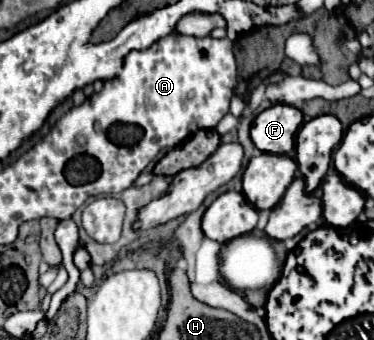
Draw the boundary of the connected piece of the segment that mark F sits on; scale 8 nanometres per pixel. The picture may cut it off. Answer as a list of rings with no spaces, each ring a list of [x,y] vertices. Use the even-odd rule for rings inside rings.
[[[273,104],[257,114],[251,126],[253,144],[271,154],[291,154],[295,148],[295,136],[303,124],[303,112],[289,104]]]

